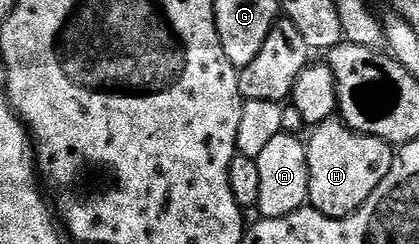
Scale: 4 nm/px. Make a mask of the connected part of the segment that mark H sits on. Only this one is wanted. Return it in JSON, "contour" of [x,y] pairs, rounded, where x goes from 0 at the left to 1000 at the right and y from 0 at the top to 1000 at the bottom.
{"contour":[[[792,484],[749,512],[742,561],[730,561],[733,660],[737,664],[740,848],[785,893],[821,902],[838,885],[919,746],[919,713],[943,660],[945,611],[909,566],[874,557],[828,520],[816,488]]]}

